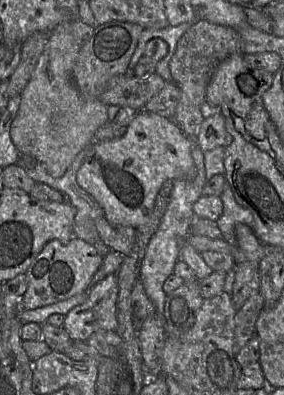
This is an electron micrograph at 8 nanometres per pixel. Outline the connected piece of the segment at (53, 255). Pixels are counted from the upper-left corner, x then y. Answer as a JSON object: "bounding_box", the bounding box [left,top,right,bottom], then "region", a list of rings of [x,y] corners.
{"bounding_box":[20,237,103,309],"region":[[[72,237],[67,243],[62,243],[57,239],[49,241],[34,258],[25,273],[28,286],[26,292],[20,299],[20,309],[39,308],[88,291],[94,284],[93,278],[100,268],[102,261],[103,257],[100,251],[95,246],[78,237]]]}

